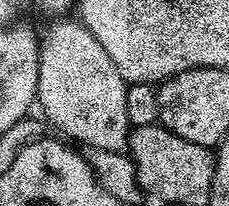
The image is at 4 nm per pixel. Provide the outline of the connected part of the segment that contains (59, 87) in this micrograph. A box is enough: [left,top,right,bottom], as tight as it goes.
[36,20,131,152]

